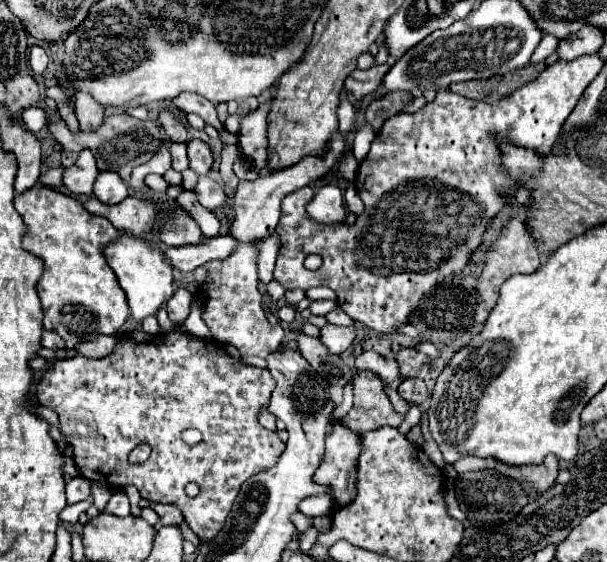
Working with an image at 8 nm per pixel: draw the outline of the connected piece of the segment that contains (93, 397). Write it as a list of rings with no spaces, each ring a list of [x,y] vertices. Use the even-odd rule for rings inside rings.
[[[176,329],[146,343],[136,343],[130,337],[130,331],[124,331],[120,343],[104,359],[86,359],[76,355],[54,361],[44,371],[36,387],[36,397],[40,405],[58,413],[60,431],[72,447],[72,457],[82,477],[108,489],[134,485],[142,499],[176,505],[200,541],[208,541],[214,539],[216,531],[224,525],[240,493],[240,485],[252,475],[272,469],[284,451],[284,443],[278,433],[268,431],[258,423],[258,413],[268,407],[272,391],[274,379],[268,369],[246,367],[238,359],[230,357],[216,341],[210,339],[204,343],[186,331]],[[188,427],[196,427],[204,435],[196,447],[186,445],[180,437]],[[138,443],[148,443],[152,453],[146,463],[132,465],[128,455]],[[190,481],[200,485],[200,493],[194,499],[184,493],[184,485]]]

